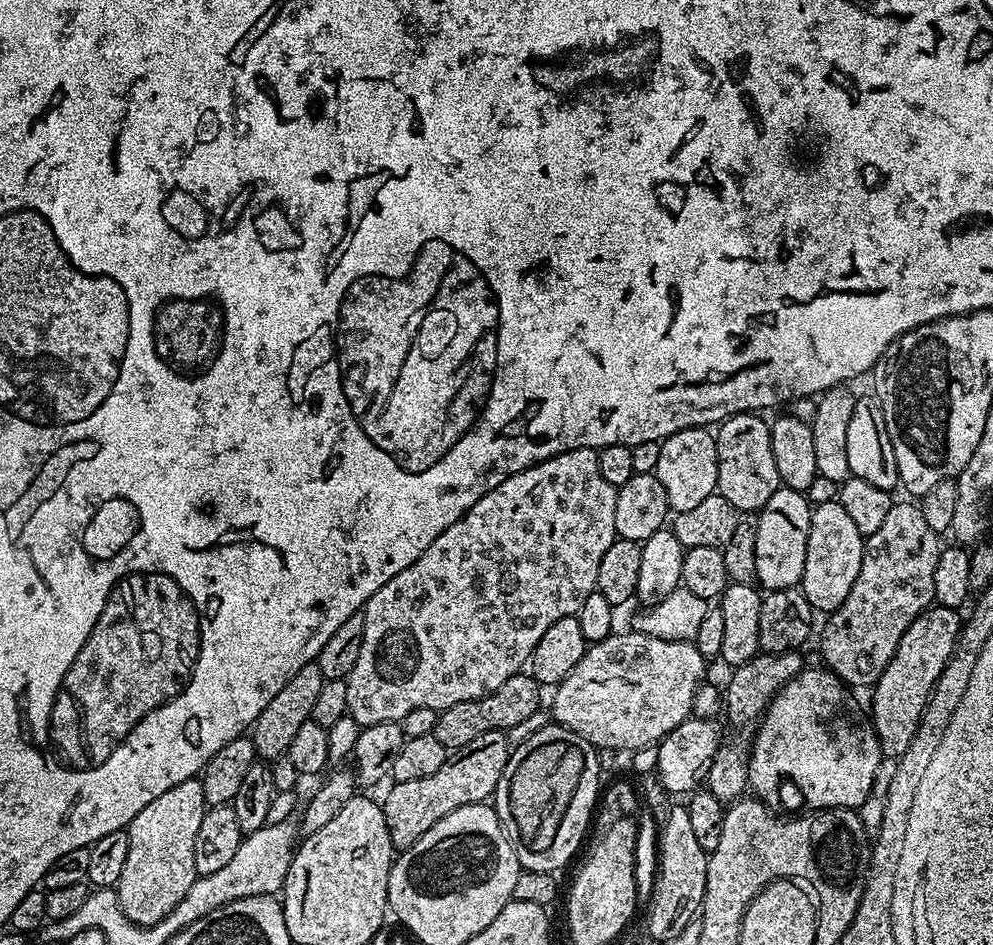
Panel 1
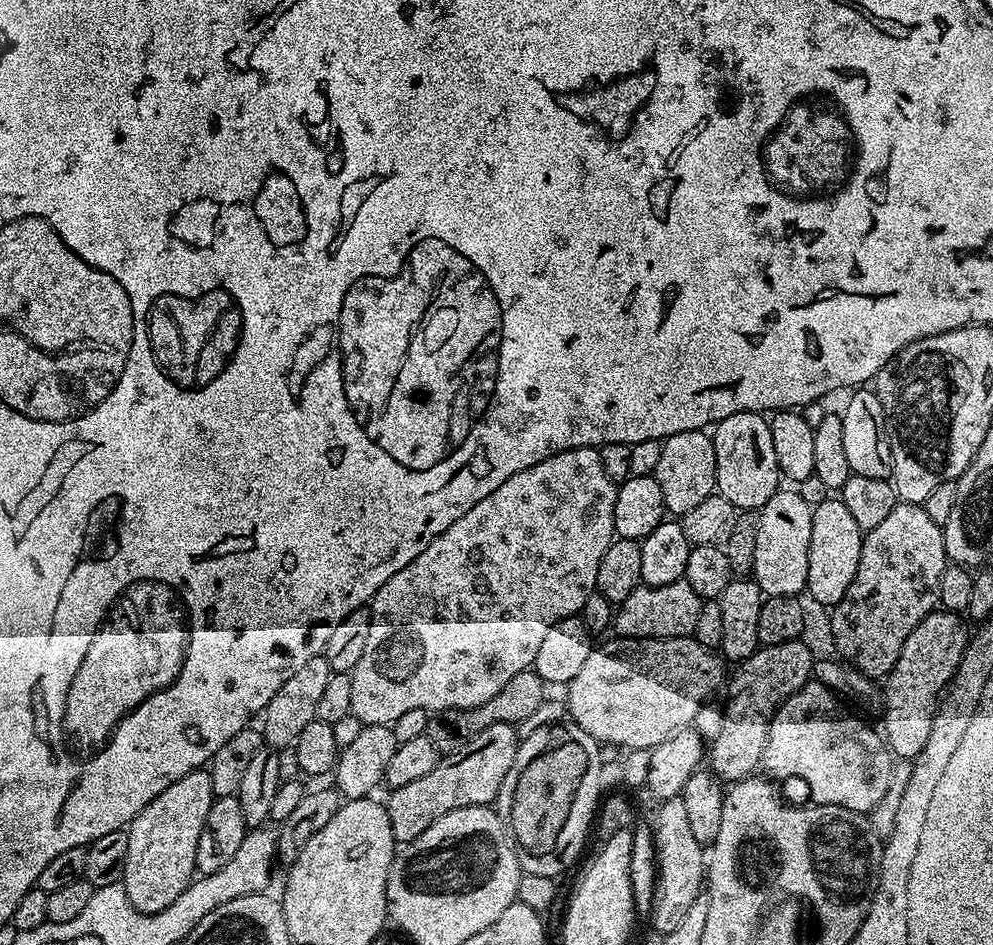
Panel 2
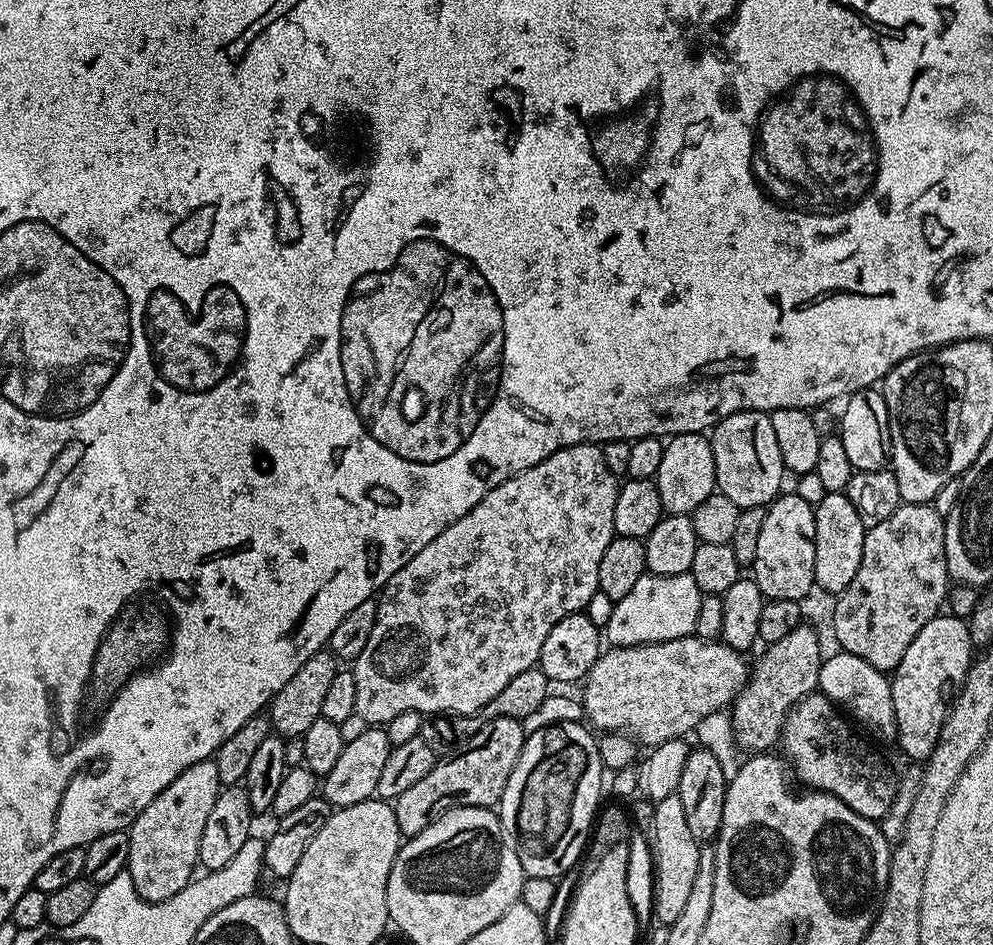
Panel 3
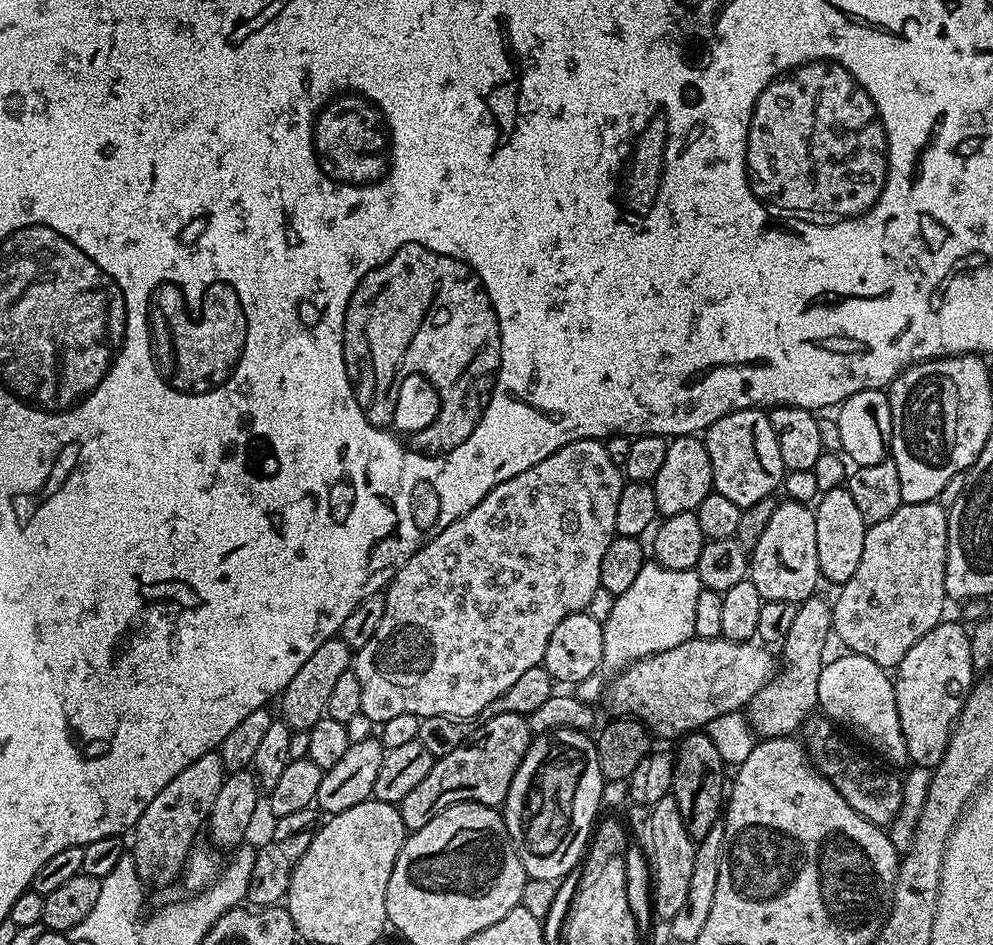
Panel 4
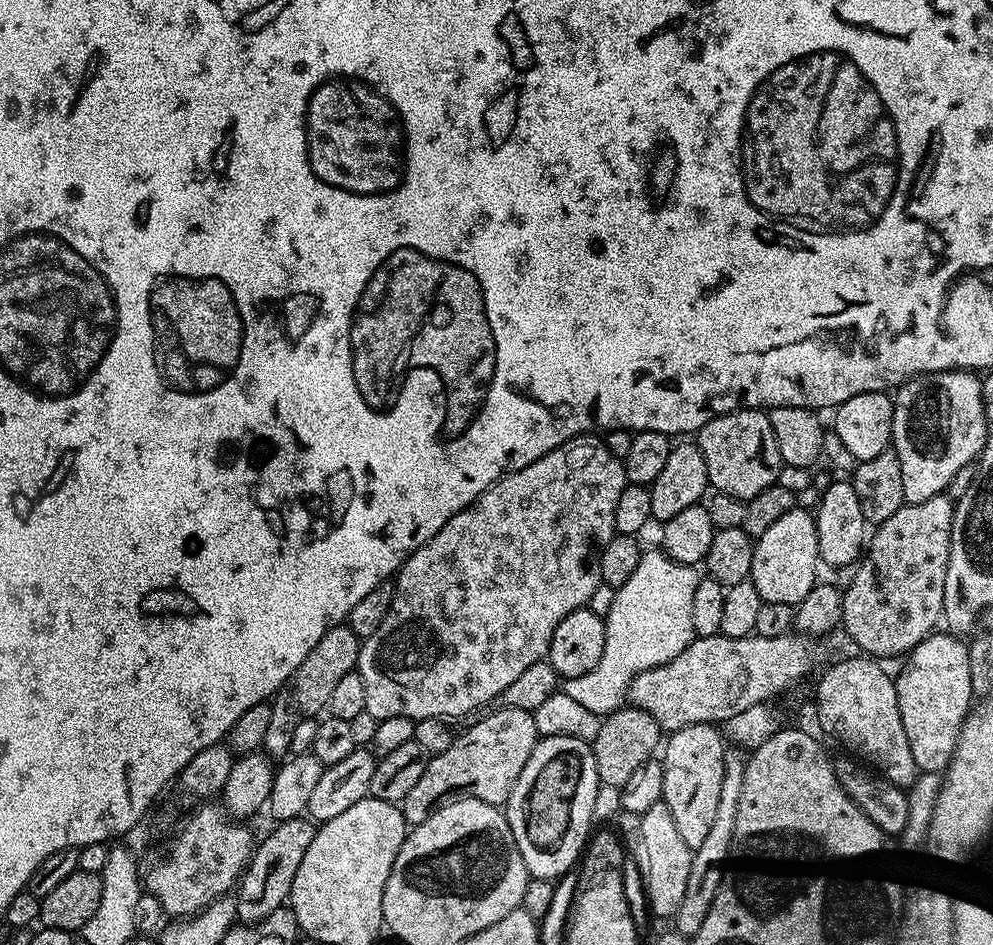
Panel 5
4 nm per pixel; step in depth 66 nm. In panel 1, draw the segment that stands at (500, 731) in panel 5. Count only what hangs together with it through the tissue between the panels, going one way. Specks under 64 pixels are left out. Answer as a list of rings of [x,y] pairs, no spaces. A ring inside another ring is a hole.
[[[504,732],[478,734],[474,742],[451,757],[449,763],[442,766],[435,774],[426,778],[413,778],[411,782],[393,783],[388,797],[382,800],[386,830],[390,830],[390,842],[393,849],[403,850],[414,846],[434,822],[446,818],[454,810],[467,804],[483,804],[495,793],[498,778],[506,770],[510,747]]]

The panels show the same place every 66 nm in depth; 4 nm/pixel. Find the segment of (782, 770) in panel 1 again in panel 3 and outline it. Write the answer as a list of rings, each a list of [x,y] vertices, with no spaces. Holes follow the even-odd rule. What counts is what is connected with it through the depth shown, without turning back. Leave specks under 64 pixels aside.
[[[817,690],[806,698],[802,698],[790,710],[784,723],[784,729],[780,731],[779,747],[784,748],[783,755],[786,757],[791,771],[795,775],[797,772],[808,783],[809,789],[837,796],[843,804],[850,806],[850,810],[862,814],[862,818],[878,822],[884,817],[886,810],[890,810],[890,802],[894,802],[898,776],[895,771],[892,773],[891,766],[878,753],[860,752],[855,730],[857,731],[842,715],[841,709],[824,697],[823,692]]]

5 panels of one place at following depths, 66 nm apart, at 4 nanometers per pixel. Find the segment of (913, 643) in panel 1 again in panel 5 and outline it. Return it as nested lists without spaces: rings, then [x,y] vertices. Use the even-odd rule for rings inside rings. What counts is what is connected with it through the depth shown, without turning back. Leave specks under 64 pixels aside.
[[[936,630],[918,642],[918,646],[907,653],[904,662],[904,669],[900,676],[895,677],[895,682],[898,714],[902,714],[902,727],[906,729],[906,742],[910,742],[910,754],[914,754],[920,772],[943,773],[952,761],[960,727],[974,704],[968,644],[947,630]]]

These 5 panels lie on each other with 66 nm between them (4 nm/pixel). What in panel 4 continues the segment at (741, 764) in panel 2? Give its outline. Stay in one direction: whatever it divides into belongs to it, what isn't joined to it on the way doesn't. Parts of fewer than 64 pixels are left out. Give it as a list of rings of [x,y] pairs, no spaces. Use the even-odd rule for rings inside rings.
[[[817,594],[796,605],[794,623],[790,625],[790,634],[786,634],[782,645],[784,660],[782,656],[766,686],[754,694],[746,709],[748,721],[757,737],[792,736],[799,728],[801,731],[805,721],[817,711],[818,678],[826,663],[824,647],[828,644],[828,636],[830,640],[832,635],[832,600],[829,597]]]

